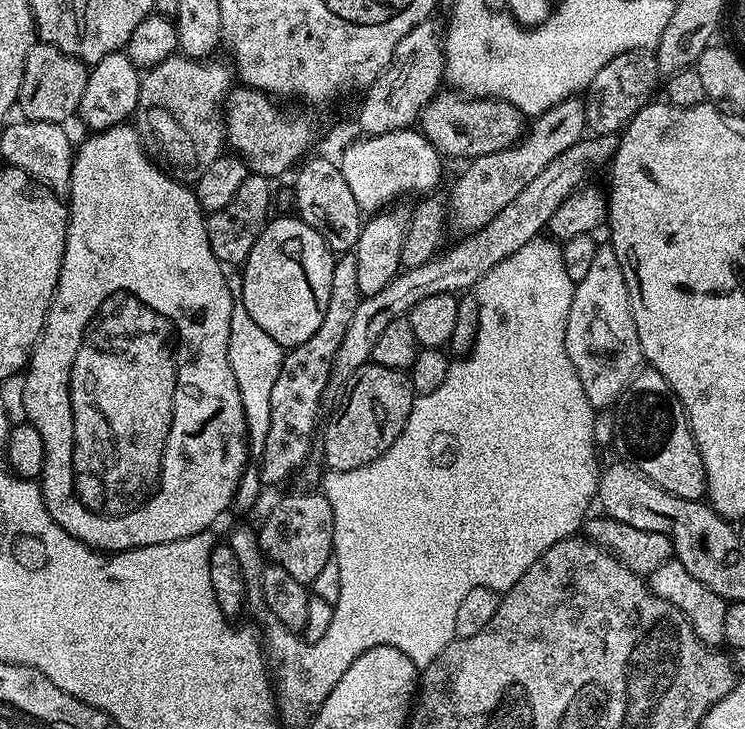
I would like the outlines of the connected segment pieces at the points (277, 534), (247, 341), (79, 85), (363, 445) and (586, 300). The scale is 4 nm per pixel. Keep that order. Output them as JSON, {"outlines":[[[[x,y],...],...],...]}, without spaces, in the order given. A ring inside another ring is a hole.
{"outlines":[[[[319,491],[284,496],[269,510],[258,533],[265,557],[308,586],[314,578],[318,578],[322,566],[333,559],[334,510],[330,510],[330,502]]],[[[243,275],[228,276],[228,285],[233,299],[230,314],[230,342],[228,343],[228,357],[230,370],[234,370],[234,382],[238,382],[238,394],[242,394],[242,410],[246,414],[246,437],[248,451],[253,457],[259,458],[266,446],[266,434],[270,431],[270,394],[274,382],[278,378],[278,370],[282,370],[285,349],[280,347],[246,310],[243,300],[239,299],[244,285]]],[[[38,42],[26,54],[26,70],[22,73],[22,90],[18,112],[23,119],[34,122],[65,123],[79,111],[81,96],[86,90],[89,65],[54,46]]],[[[371,362],[356,371],[347,396],[348,401],[329,418],[328,425],[326,420],[322,428],[324,460],[333,472],[358,470],[358,466],[366,466],[366,462],[374,462],[378,454],[390,450],[394,438],[402,434],[402,426],[406,426],[414,403],[412,385],[403,371]]],[[[604,242],[597,247],[586,278],[582,278],[582,282],[578,282],[573,287],[572,301],[570,302],[568,321],[566,322],[566,354],[570,354],[570,362],[574,362],[574,370],[586,390],[586,398],[592,403],[593,409],[596,410],[611,409],[616,401],[619,400],[620,395],[624,393],[624,387],[632,380],[633,376],[636,375],[638,369],[641,367],[642,357],[640,355],[640,343],[638,342],[638,330],[634,326],[634,314],[630,306],[630,294],[626,290],[626,274],[622,274],[622,266],[618,262],[618,254],[614,254],[611,243]]]]}

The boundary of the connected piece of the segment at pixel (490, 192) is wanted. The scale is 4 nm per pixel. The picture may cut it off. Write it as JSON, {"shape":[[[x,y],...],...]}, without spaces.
{"shape":[[[571,98],[558,102],[558,106],[550,106],[550,110],[535,117],[517,144],[494,150],[494,154],[475,157],[448,196],[446,220],[451,231],[453,228],[456,234],[467,234],[482,230],[482,226],[486,226],[486,222],[490,222],[490,218],[497,216],[503,208],[510,206],[510,202],[522,194],[522,189],[533,178],[538,178],[538,174],[542,174],[542,170],[546,170],[546,166],[550,166],[562,150],[570,150],[570,146],[585,139],[587,132],[583,99]]]}

